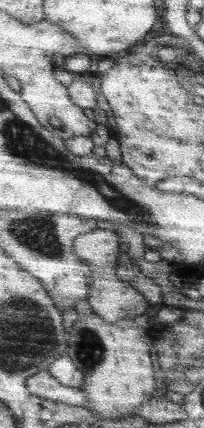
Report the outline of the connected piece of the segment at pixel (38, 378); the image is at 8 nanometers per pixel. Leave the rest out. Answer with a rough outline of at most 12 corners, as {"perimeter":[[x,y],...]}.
{"perimeter":[[49,371],[33,375],[27,387],[57,405],[85,407],[87,395],[61,385]]}

